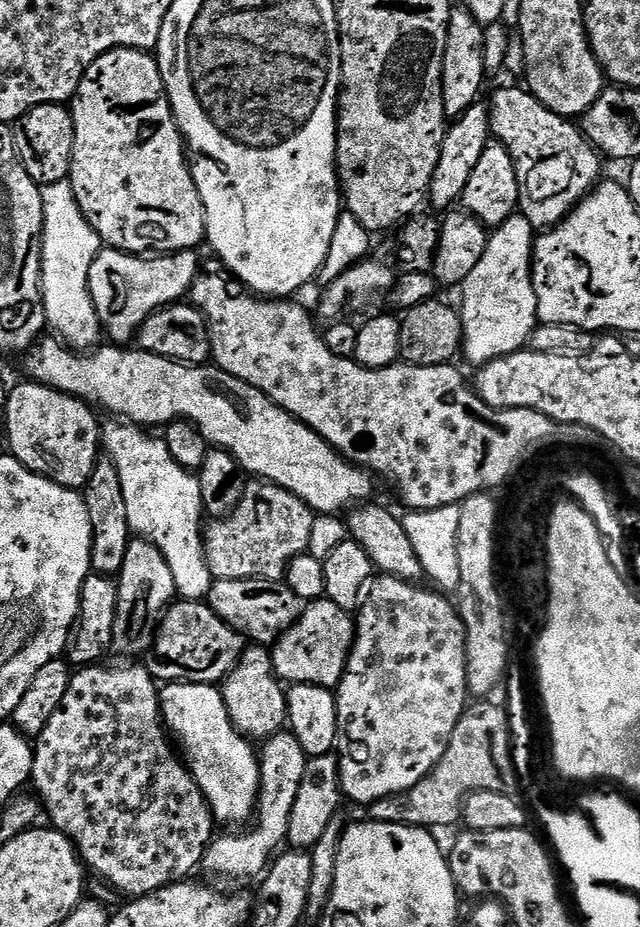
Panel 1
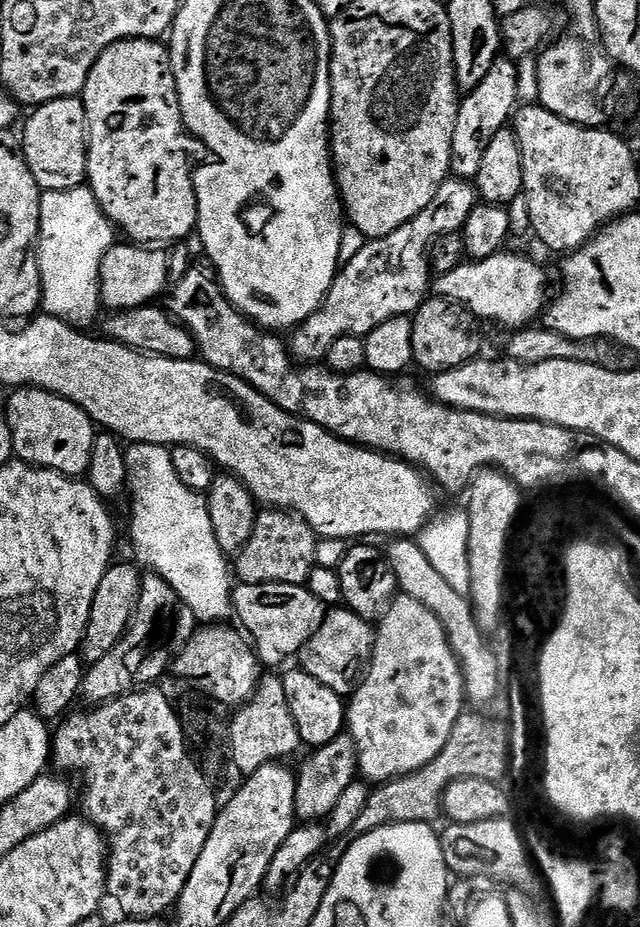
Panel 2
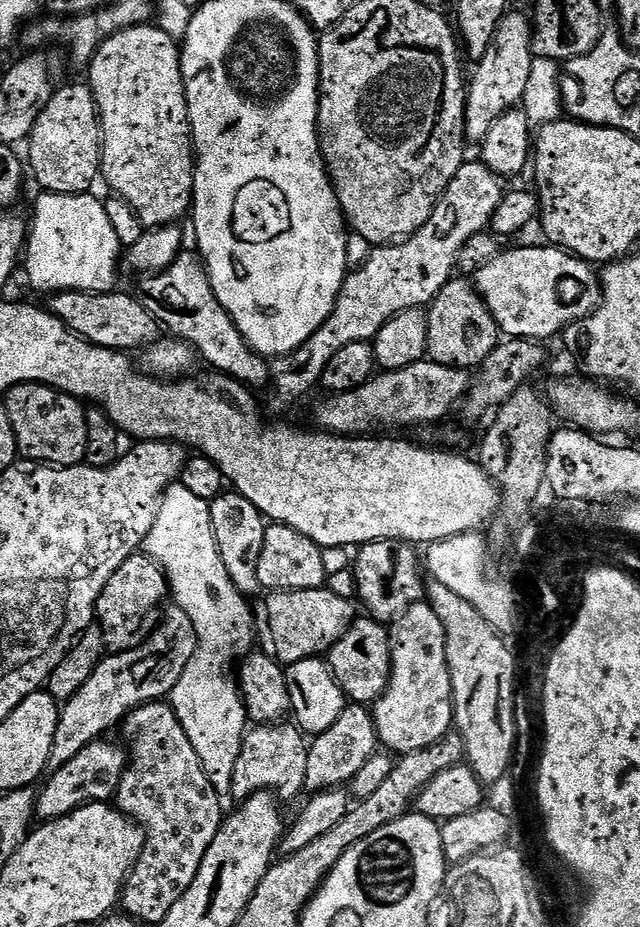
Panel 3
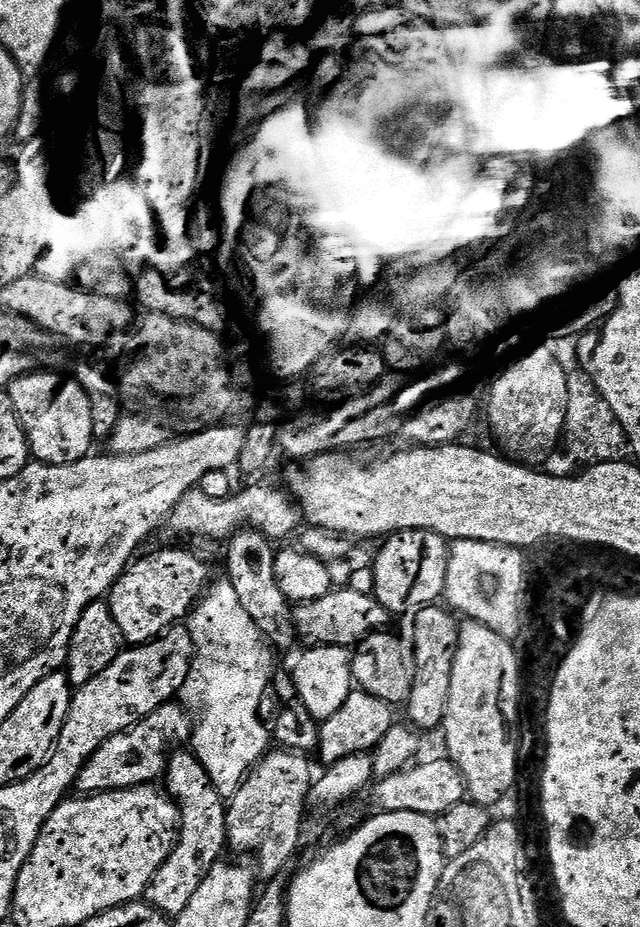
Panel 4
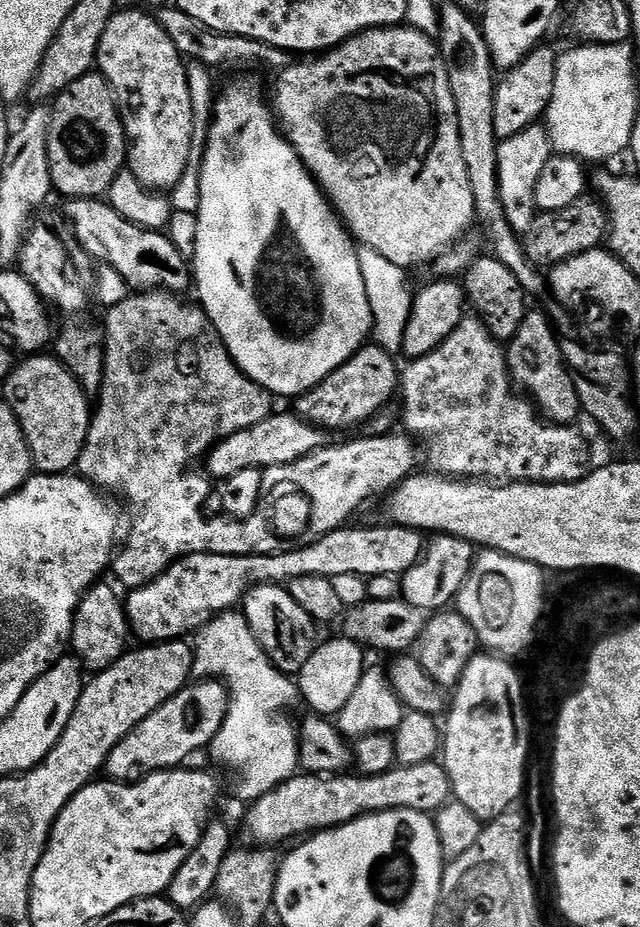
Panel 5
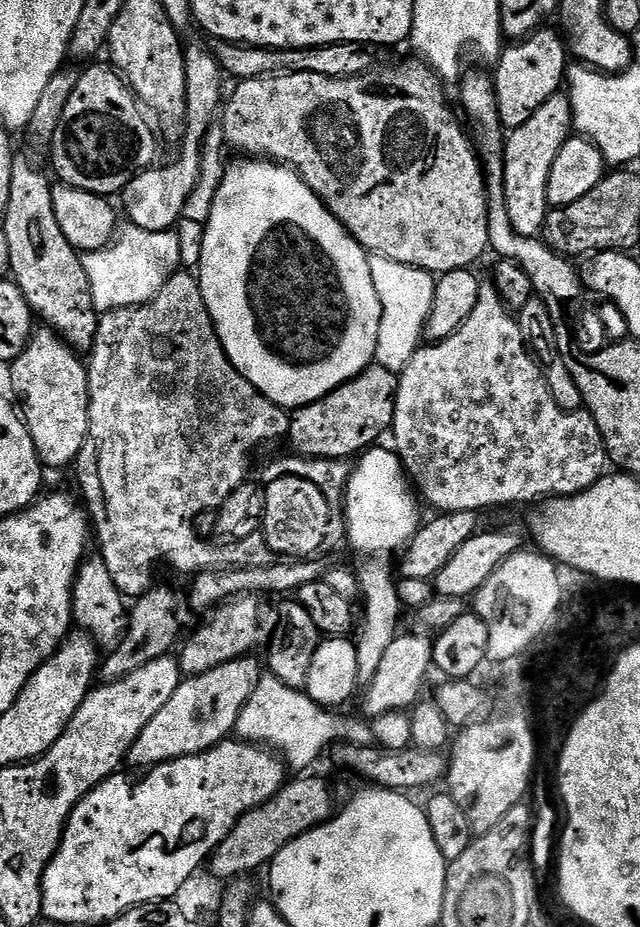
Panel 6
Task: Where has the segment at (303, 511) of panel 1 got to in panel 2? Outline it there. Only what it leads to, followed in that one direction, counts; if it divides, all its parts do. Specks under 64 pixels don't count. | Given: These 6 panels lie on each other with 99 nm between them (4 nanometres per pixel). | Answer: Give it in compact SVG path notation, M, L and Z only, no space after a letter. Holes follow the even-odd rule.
M287 510L261 511L252 537L235 557L235 575L242 584L304 584L311 577L312 569L317 567L317 543L316 531L301 516Z

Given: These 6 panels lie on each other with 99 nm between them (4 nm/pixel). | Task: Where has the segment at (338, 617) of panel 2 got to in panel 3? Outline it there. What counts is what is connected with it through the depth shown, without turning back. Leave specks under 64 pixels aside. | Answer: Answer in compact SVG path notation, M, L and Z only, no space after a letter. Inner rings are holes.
M357 618L353 620L348 633L327 652L326 663L351 703L375 705L380 695L386 691L388 680L392 676L392 646L393 641L385 625L371 618Z

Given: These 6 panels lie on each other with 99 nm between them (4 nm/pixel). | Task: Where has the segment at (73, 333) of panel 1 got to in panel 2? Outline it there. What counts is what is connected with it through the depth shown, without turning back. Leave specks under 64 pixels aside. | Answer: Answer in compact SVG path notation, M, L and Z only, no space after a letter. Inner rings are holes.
M87 186L44 192L40 198L40 235L38 259L40 262L40 294L45 313L73 326L88 326L102 312L99 270L102 259L114 245L114 225L100 208L92 189Z

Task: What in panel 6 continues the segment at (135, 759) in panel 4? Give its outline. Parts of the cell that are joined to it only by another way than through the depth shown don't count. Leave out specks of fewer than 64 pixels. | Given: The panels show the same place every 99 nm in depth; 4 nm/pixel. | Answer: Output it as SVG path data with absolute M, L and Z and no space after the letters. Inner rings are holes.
M256 658L231 660L197 676L181 679L178 690L170 694L170 702L166 702L166 706L162 706L162 710L158 710L150 722L146 722L146 730L142 730L134 746L130 746L127 763L147 770L155 768L157 764L204 752L229 739L262 675L261 661L259 664L252 659Z

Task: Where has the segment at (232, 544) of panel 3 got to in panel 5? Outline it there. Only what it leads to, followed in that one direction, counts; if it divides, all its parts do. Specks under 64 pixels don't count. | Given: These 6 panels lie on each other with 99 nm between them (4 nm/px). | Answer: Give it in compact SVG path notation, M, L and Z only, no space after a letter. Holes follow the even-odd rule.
M258 584L255 588L249 588L242 601L242 611L254 638L258 638L262 650L267 654L268 661L285 676L295 677L299 674L318 647L318 621L306 614L298 602L294 602L283 584Z

